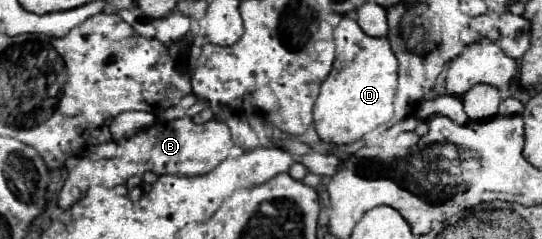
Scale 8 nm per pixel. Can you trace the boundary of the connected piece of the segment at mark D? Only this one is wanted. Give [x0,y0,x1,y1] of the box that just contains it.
[314,16,398,146]

